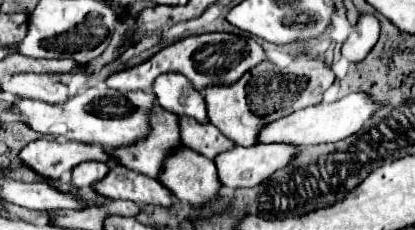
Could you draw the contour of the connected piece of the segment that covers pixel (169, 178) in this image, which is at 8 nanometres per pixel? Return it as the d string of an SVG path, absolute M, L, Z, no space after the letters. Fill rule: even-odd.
M180 147L168 161L158 177L180 201L190 203L192 207L202 207L220 197L220 177L216 165L202 157L200 153Z

